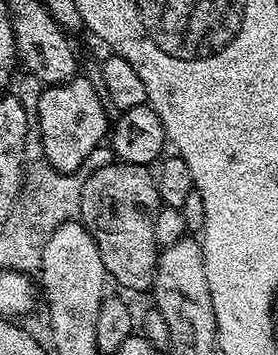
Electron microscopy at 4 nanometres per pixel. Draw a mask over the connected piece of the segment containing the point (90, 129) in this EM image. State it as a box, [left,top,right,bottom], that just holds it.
[37,76,109,174]

